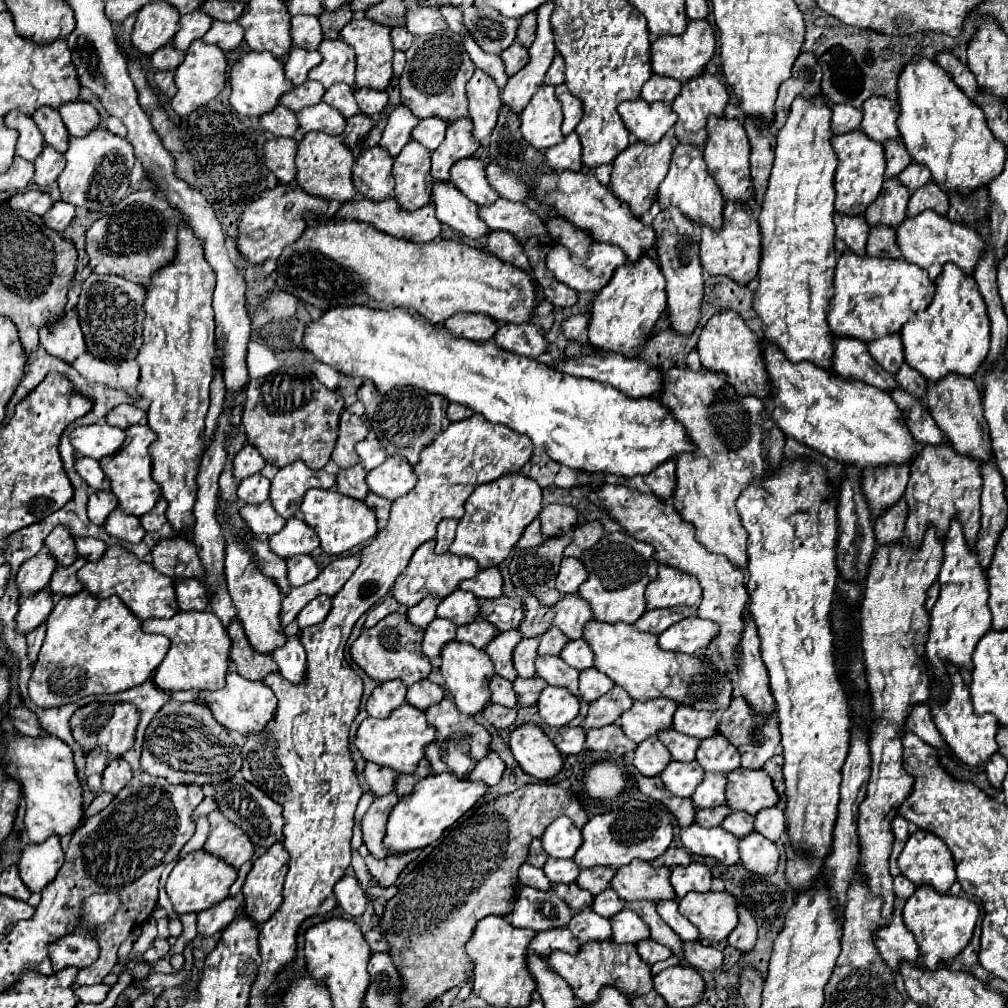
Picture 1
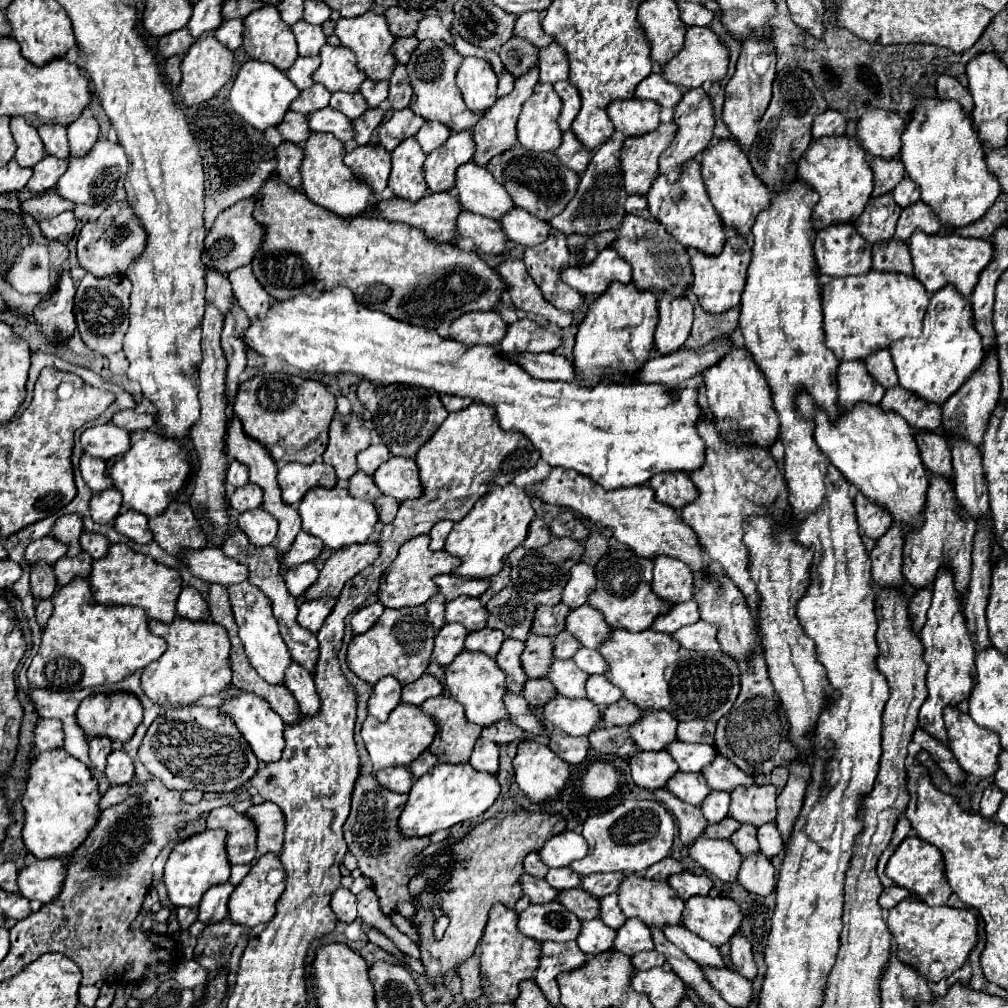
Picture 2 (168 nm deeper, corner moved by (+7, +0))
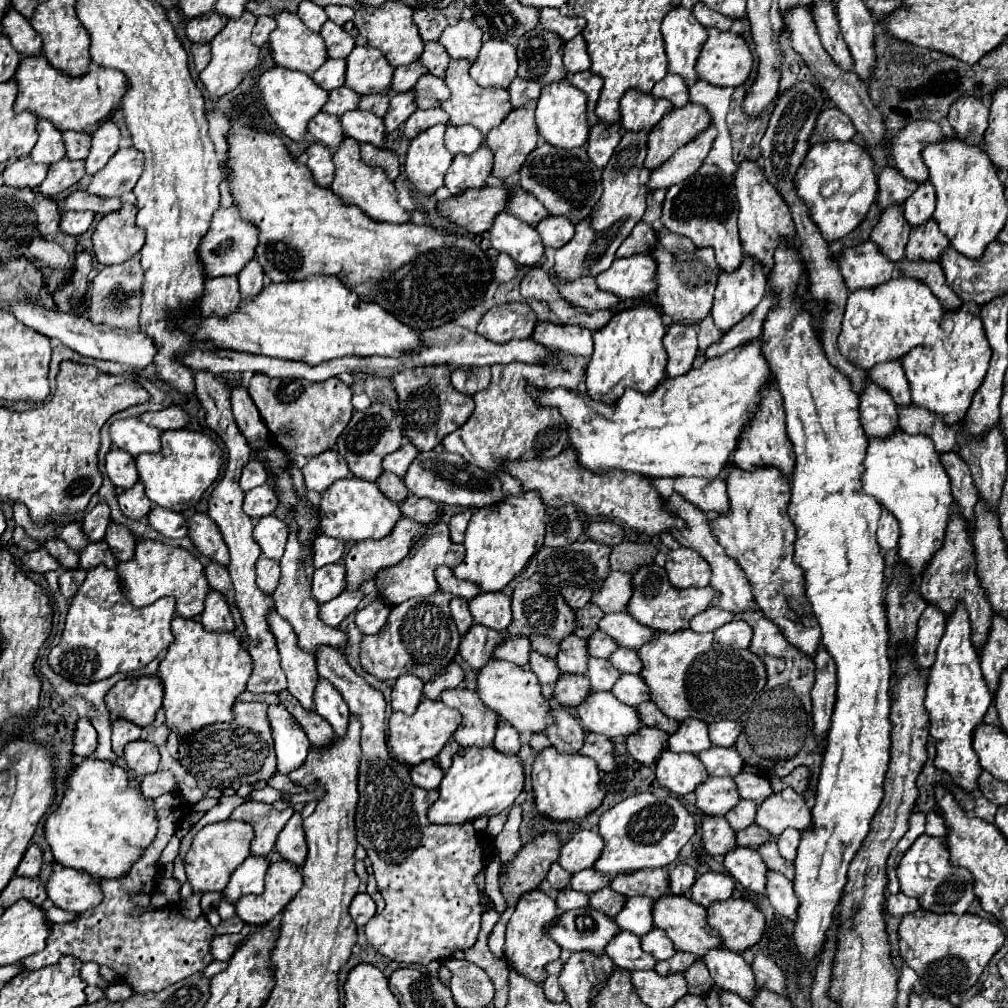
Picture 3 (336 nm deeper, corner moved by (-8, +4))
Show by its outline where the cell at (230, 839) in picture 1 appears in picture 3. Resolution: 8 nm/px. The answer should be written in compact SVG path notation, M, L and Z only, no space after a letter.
M249 801L239 805L231 813L231 819L241 819L253 825L255 839L251 841L251 853L265 857L273 849L277 835L281 833L285 823L291 819L291 815L293 815L293 807L279 811L273 805Z

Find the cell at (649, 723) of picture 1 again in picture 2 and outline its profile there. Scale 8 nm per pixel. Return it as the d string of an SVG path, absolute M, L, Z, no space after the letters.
M644 711L642 717L628 727L628 733L640 749L660 751L676 739L676 723L668 711Z

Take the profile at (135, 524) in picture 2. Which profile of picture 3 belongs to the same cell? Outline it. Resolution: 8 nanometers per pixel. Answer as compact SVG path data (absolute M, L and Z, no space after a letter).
M153 507L147 519L149 519L149 525L165 537L185 537L189 533L187 517L177 511L171 511L165 507Z

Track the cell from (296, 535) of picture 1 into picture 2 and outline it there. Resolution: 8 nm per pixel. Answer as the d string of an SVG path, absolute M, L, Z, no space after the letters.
M300 531L294 539L294 543L290 545L290 549L284 553L282 561L290 567L290 565L300 565L306 561L314 561L320 551L322 551L322 541L314 535L308 535L306 531Z

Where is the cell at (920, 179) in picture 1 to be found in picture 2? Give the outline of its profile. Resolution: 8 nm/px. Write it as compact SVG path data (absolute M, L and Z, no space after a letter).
M904 177L896 189L892 191L894 195L894 201L900 205L900 207L906 207L908 203L916 203L920 199L920 187L910 179L910 177Z

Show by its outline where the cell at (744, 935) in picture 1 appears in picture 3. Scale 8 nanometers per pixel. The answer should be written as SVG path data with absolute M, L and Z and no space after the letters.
M765 955L755 957L753 961L753 973L757 979L757 987L761 989L769 989L777 995L785 995L787 997L787 987L785 987L785 975L783 971Z

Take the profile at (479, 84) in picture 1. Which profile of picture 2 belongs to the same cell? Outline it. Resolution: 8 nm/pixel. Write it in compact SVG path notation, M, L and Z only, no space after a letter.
M466 57L462 67L458 69L456 83L462 91L466 107L476 115L484 115L498 99L498 95L496 95L498 79L496 79L490 63L484 59Z

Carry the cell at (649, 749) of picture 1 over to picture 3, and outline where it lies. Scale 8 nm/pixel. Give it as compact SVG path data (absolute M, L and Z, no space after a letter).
M663 751L657 761L657 781L675 795L687 795L707 781L707 769L697 755Z

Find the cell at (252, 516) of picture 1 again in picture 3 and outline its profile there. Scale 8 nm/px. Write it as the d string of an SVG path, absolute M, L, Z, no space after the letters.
M275 515L261 517L253 529L253 539L261 547L263 555L275 561L283 557L287 537L289 537L289 527Z

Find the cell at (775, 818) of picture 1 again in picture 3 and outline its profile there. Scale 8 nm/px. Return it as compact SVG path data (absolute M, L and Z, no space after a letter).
M795 829L783 831L783 835L779 835L779 839L777 839L779 853L781 853L787 861L795 861L799 841L801 841L801 833L799 833L799 831L795 831Z

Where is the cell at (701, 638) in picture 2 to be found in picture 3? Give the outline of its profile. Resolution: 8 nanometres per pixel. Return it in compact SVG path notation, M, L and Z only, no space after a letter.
M733 619L731 625L727 623L727 627L719 627L719 631L715 631L715 639L733 649L747 649L753 639L753 629L745 621Z

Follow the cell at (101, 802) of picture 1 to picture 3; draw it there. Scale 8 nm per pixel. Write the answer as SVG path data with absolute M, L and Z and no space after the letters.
M157 771L157 773L151 773L151 775L145 775L143 781L141 781L141 791L145 797L149 799L157 799L165 793L171 793L177 789L177 779L171 771Z

